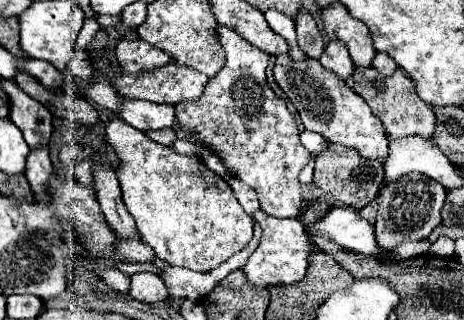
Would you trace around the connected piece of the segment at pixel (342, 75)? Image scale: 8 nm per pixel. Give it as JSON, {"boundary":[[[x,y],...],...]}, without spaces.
{"boundary":[[[332,40],[324,54],[320,56],[320,62],[328,68],[328,70],[334,70],[334,74],[340,78],[340,80],[348,80],[352,74],[354,74],[354,64],[350,60],[350,54],[348,54],[348,48],[340,42],[340,40]]]}

